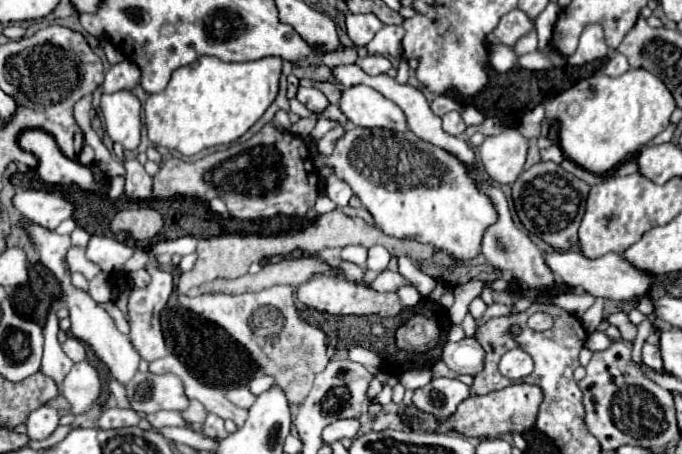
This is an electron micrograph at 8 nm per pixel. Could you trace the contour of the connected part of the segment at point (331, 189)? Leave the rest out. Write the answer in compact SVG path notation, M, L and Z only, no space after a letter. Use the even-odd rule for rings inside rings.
M330 175L328 181L326 181L326 195L338 205L338 207L344 207L348 205L350 197L352 197L352 189L350 185L346 185L344 181L340 181L338 177Z

